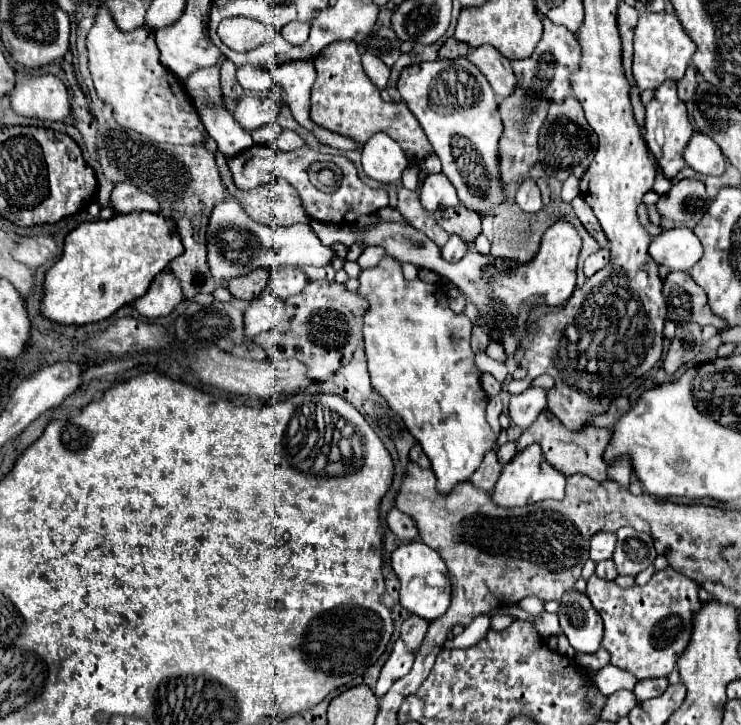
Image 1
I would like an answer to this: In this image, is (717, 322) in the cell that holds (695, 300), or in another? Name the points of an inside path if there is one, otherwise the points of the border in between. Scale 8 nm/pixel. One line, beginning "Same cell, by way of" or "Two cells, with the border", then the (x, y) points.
Same cell, by way of (705, 317)

